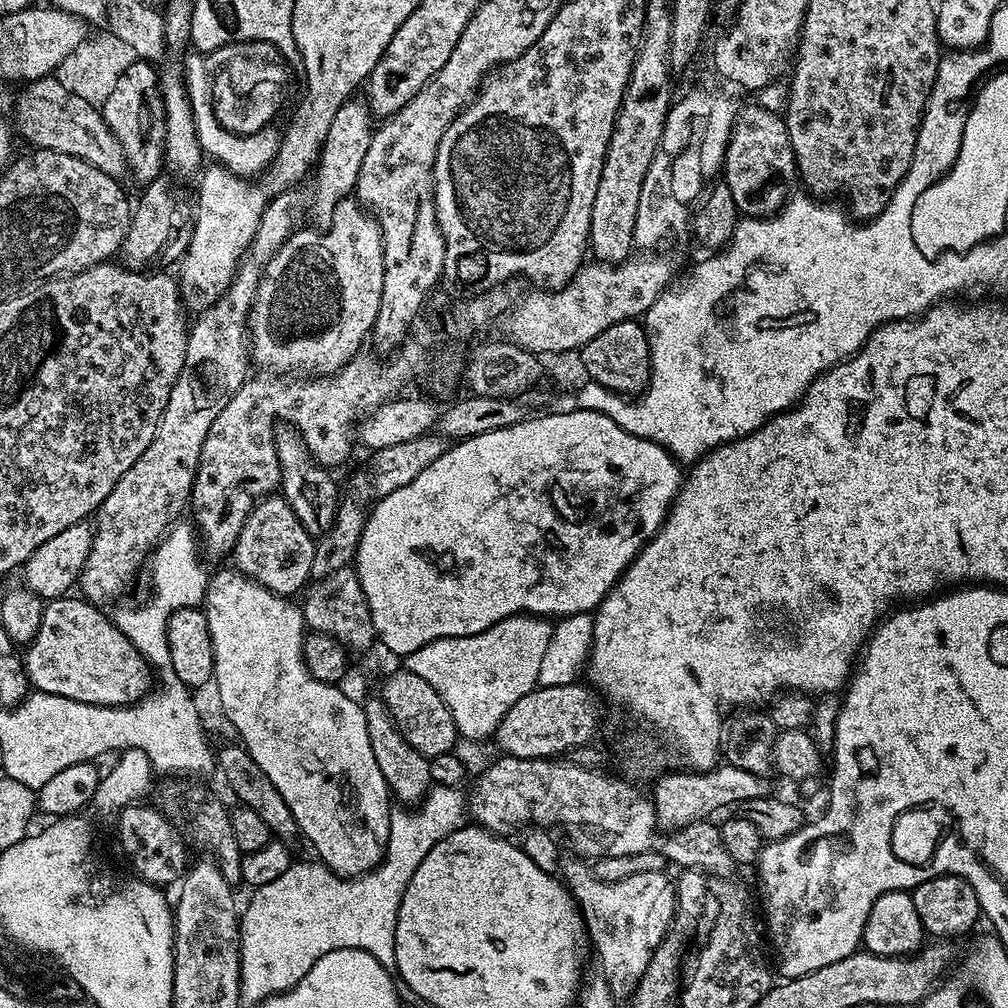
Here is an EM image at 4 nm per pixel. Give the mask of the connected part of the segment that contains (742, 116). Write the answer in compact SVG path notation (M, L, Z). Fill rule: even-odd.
M756 104L749 108L741 107L726 146L722 169L722 183L730 190L737 213L748 218L776 215L786 203L787 188L797 180L796 155L785 117L768 108L759 108Z

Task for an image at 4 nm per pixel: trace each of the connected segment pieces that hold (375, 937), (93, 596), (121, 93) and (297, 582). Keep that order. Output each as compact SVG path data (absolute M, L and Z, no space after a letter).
M433 786L418 810L393 811L384 859L365 876L340 876L324 864L304 860L292 863L282 878L255 889L252 901L242 908L241 1001L256 1006L268 996L290 990L330 950L366 950L387 972L395 973L394 930L402 894L414 870L422 866L422 858L442 838L465 827L466 796L460 791L459 787Z
M297 186L295 188L287 188L282 194L278 194L273 200L270 201L264 207L264 213L262 218L258 222L258 230L254 234L254 238L250 242L248 252L244 256L244 259L240 262L240 267L236 269L236 277L232 280L232 285L226 289L223 294L218 297L216 301L209 306L209 308L203 309L199 313L200 316L188 329L188 341L186 342L186 362L182 366L182 374L178 374L178 382L174 382L174 390L170 390L170 402L166 402L166 410L162 414L160 419L160 425L158 430L154 434L154 438L150 442L150 446L146 446L146 450L142 450L142 454L138 458L138 462L134 462L134 466L130 466L130 470L126 470L126 474L122 474L122 478L118 478L118 482L114 486L114 490L110 490L110 494L100 503L100 507L94 516L94 531L92 534L92 545L90 546L90 554L86 558L86 566L82 570L78 581L78 592L83 599L87 600L88 603L97 606L108 606L111 600L116 600L128 587L132 584L132 579L136 576L136 571L140 568L140 563L147 561L151 557L155 547L160 543L162 537L167 533L168 529L173 524L177 523L181 519L180 511L185 511L186 505L192 499L192 478L200 461L200 455L202 454L202 442L206 442L206 434L210 434L210 426L214 426L214 418L218 418L218 414L222 414L223 408L226 406L226 402L230 402L230 398L234 398L234 394L243 386L245 380L249 379L250 372L250 333L248 330L248 316L252 312L252 303L256 297L256 291L260 285L260 280L264 277L264 268L274 258L274 254L278 254L278 250L284 245L287 240L293 239L296 227L300 224L300 219L306 216L306 209L310 204L310 196L306 191L303 192L303 187Z
M137 59L115 83L114 90L102 105L106 126L110 126L120 143L131 179L136 179L140 186L147 186L164 168L164 99L160 93L160 76L152 68L155 67L149 61Z
M270 494L258 500L247 516L233 548L232 559L239 571L266 586L266 590L292 598L304 583L312 580L315 549L315 539L298 521L293 508L281 495Z

